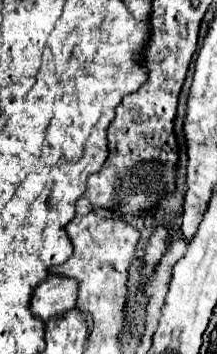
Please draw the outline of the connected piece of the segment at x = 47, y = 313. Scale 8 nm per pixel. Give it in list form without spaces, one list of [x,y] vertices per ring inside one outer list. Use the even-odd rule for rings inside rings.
[[[49,275],[31,297],[31,313],[41,321],[63,317],[73,307],[75,283],[71,279],[55,279],[55,275]]]

